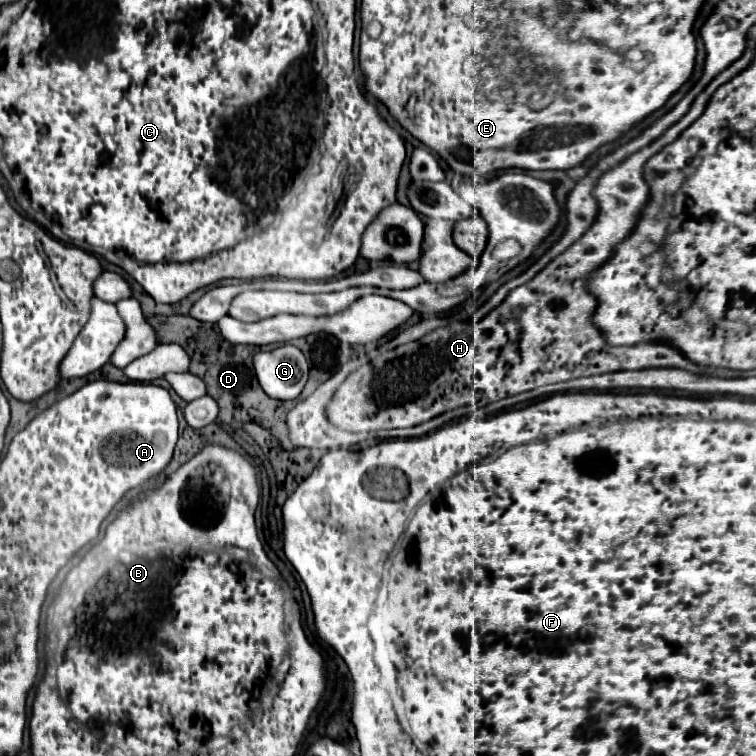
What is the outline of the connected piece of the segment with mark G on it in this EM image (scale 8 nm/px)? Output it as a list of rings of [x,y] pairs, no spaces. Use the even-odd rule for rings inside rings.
[[[288,344],[272,352],[254,354],[254,372],[270,398],[294,400],[308,380],[308,362],[296,346]]]

